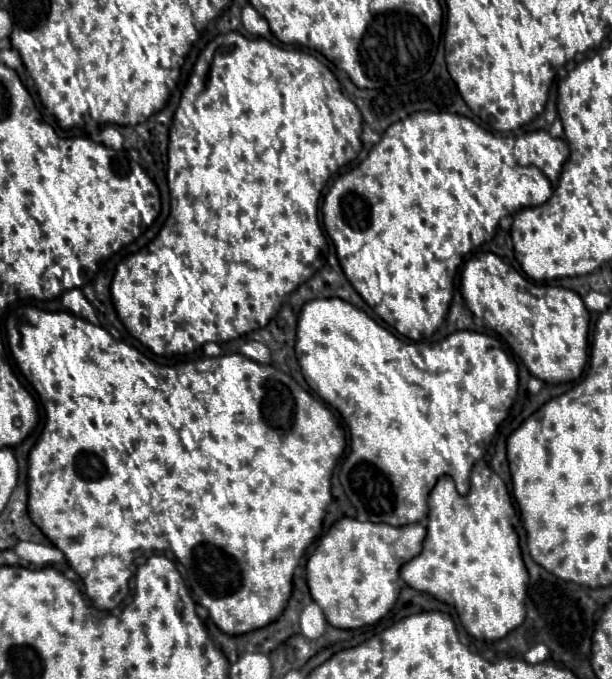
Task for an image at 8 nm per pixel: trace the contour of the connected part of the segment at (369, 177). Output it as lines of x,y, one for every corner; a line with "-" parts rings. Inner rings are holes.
413,112
409,114
405,120
399,120
395,124
391,124
381,140
369,150
367,158
361,160
353,170
341,174
333,186
329,188
325,200
323,200
323,224
325,230
329,234
329,238
335,244
337,250
337,258
339,264
347,276
347,280
351,282
351,286
361,294
361,298
389,324
393,326
399,334
403,334
405,338
413,340
413,342
421,342
425,338
429,338
445,320
451,298
453,298
453,276
457,272
457,268
461,266
461,262
465,260
467,254
471,254
475,248
479,248
483,242
491,240
497,224
503,216
509,216
517,210
529,208
529,206
537,206
537,204
545,204
545,200
549,200
549,196
553,194
553,184
557,186
557,178
559,172
563,168
563,162
569,158
569,146
563,138
553,138
549,136
549,132
545,130
537,130
537,132
529,132
523,136
497,136
495,132
489,132
485,128
481,128
479,124
475,124
471,118
465,118
461,114
451,114
451,112

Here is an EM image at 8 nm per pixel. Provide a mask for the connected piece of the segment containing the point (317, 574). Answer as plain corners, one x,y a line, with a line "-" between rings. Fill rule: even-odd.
341,518
339,522
335,522
329,528
329,532
315,542
305,564
305,578
311,598
321,606
327,622
335,628
361,628
379,622
393,608
397,594
401,590
399,580
401,564
411,556
419,554
425,534
427,530
421,522
413,522
407,526
359,522
355,518

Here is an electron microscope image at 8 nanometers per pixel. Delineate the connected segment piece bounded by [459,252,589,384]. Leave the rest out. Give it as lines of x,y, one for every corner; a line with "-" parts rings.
475,252
461,268
459,290
465,306
481,318
485,326
507,338
513,352
533,376
549,384
577,380
587,362
589,330
589,312
581,296
573,290
547,284
537,288
541,296
533,296
529,288
533,286
493,252

